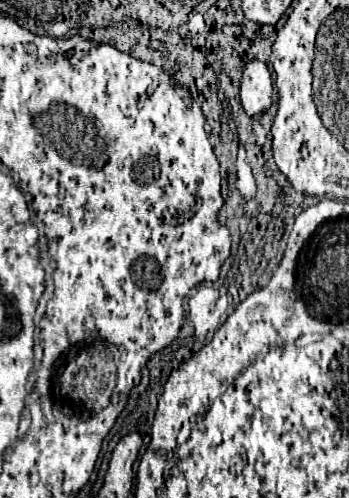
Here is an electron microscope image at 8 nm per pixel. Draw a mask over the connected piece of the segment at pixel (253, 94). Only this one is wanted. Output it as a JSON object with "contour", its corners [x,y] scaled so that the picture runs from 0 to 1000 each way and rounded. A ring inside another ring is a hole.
{"contour":[[[734,116],[705,124],[688,161],[688,197],[711,233],[739,233],[774,217],[779,157],[756,124]]]}

